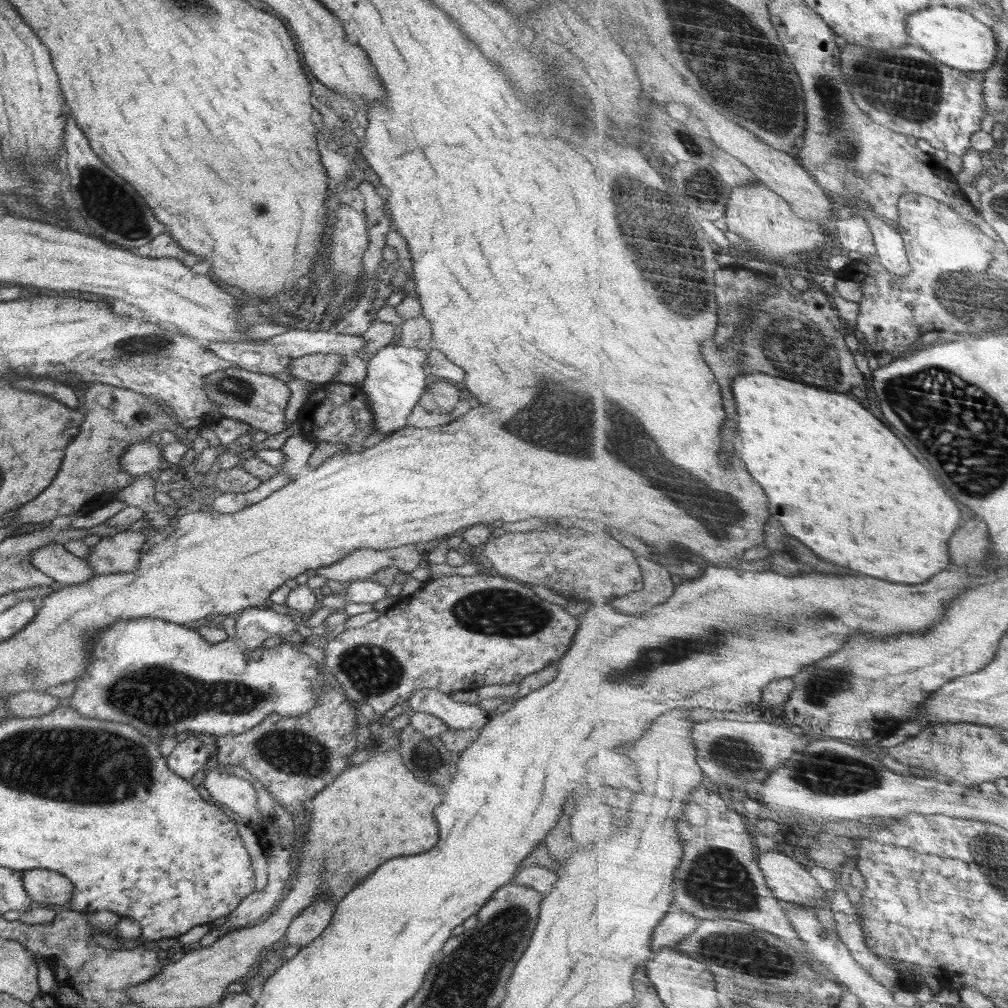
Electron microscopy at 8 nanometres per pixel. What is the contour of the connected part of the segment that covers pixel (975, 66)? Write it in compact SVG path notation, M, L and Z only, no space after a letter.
M935 6L925 8L908 19L909 33L915 44L957 70L972 73L990 71L999 54L999 40L994 28L972 16L970 10Z

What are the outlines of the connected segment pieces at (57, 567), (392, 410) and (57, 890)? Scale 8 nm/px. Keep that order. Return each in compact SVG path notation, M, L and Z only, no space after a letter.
M53 540L30 551L28 560L33 568L53 578L59 587L84 584L95 575L88 563L76 558L74 554L67 552L62 544Z
M395 342L380 348L370 358L362 388L368 397L368 408L374 416L373 427L381 433L392 433L407 426L406 419L418 404L426 388L426 357L422 349L412 349Z
M23 871L24 891L34 905L66 904L72 900L72 882L56 872Z

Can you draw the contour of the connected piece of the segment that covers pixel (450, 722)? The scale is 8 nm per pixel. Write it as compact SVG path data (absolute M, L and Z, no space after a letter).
M415 688L412 696L406 700L410 706L410 713L427 712L440 718L450 729L480 730L490 719L490 713L477 704L460 703L454 701L449 693L440 692L433 688Z

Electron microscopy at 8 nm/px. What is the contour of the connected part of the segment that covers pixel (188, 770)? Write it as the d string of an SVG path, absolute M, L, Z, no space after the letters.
M194 734L182 743L178 743L174 751L168 756L168 769L186 781L192 780L196 772L207 765L209 751L202 739Z

